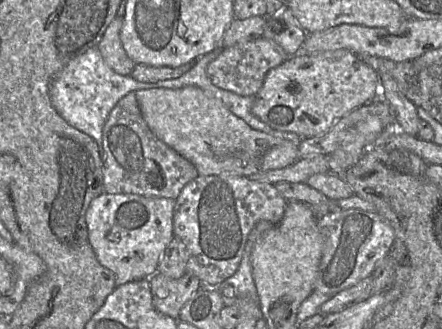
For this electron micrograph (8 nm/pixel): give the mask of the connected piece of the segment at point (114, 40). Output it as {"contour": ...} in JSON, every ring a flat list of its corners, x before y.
{"contour":[[116,16,108,25,102,39,98,43,106,63,121,75,130,75,136,63,127,55,120,38,123,16]]}

